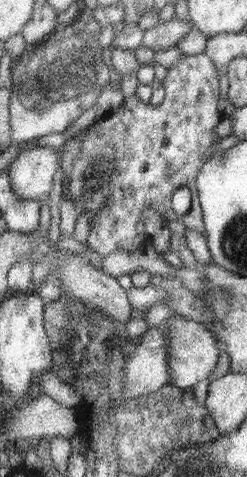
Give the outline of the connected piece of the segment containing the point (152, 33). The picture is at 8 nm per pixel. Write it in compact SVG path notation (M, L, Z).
M173 16L168 22L159 21L157 25L144 32L144 39L140 46L156 50L166 50L176 46L184 40L191 31L196 29L189 18L180 20Z

